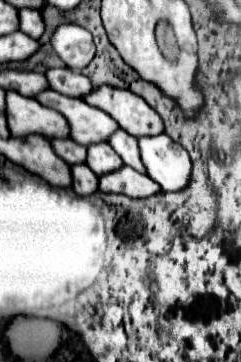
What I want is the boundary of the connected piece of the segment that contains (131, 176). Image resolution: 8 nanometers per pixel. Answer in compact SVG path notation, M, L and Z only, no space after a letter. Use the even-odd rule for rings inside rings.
M124 164L118 170L100 176L100 190L126 194L130 198L148 198L160 192L160 186L154 180L150 180L146 174L140 174L134 168Z

